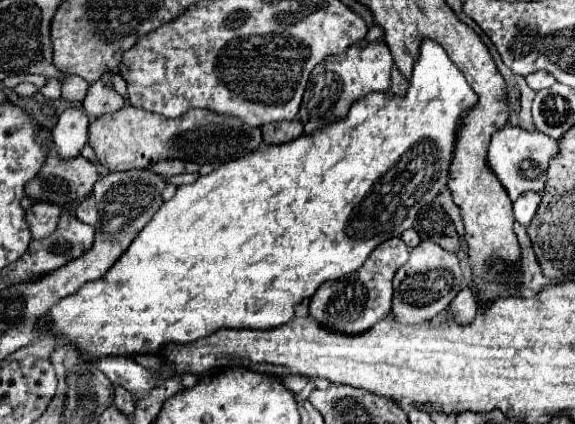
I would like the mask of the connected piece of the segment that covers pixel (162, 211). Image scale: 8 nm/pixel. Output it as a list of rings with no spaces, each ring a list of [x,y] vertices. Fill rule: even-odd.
[[[429,38],[423,40],[419,58],[411,72],[407,92],[403,96],[397,96],[393,92],[367,94],[365,98],[359,98],[351,106],[349,114],[339,122],[325,124],[313,134],[301,134],[297,140],[291,140],[287,144],[267,144],[239,160],[221,164],[211,174],[199,176],[193,184],[179,186],[175,196],[155,212],[149,224],[131,242],[127,252],[113,264],[113,268],[101,280],[87,282],[83,288],[79,288],[79,292],[63,298],[59,304],[53,306],[53,310],[47,314],[47,320],[51,320],[51,330],[67,336],[79,348],[79,352],[87,352],[93,356],[123,356],[123,354],[127,356],[135,352],[157,352],[159,344],[163,346],[167,342],[189,344],[217,332],[219,328],[271,330],[281,324],[287,324],[293,318],[295,306],[301,300],[311,298],[323,282],[337,280],[357,272],[365,264],[367,256],[379,244],[383,244],[383,240],[389,240],[391,236],[401,236],[405,230],[409,230],[419,210],[429,202],[433,202],[439,196],[439,192],[447,188],[457,132],[461,128],[463,118],[475,108],[475,104],[477,104],[477,94],[467,84],[459,68],[449,60],[447,52],[435,40]]]

